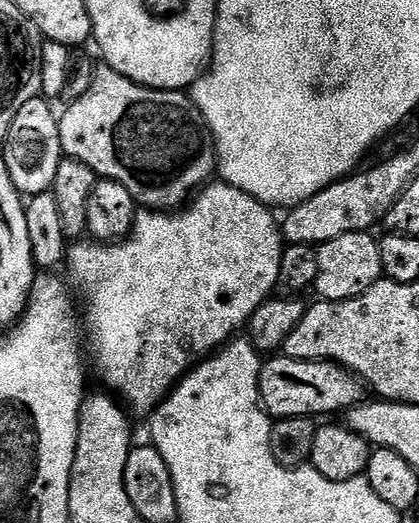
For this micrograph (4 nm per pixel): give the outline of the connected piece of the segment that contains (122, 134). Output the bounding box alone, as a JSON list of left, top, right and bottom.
[58,66,218,209]

